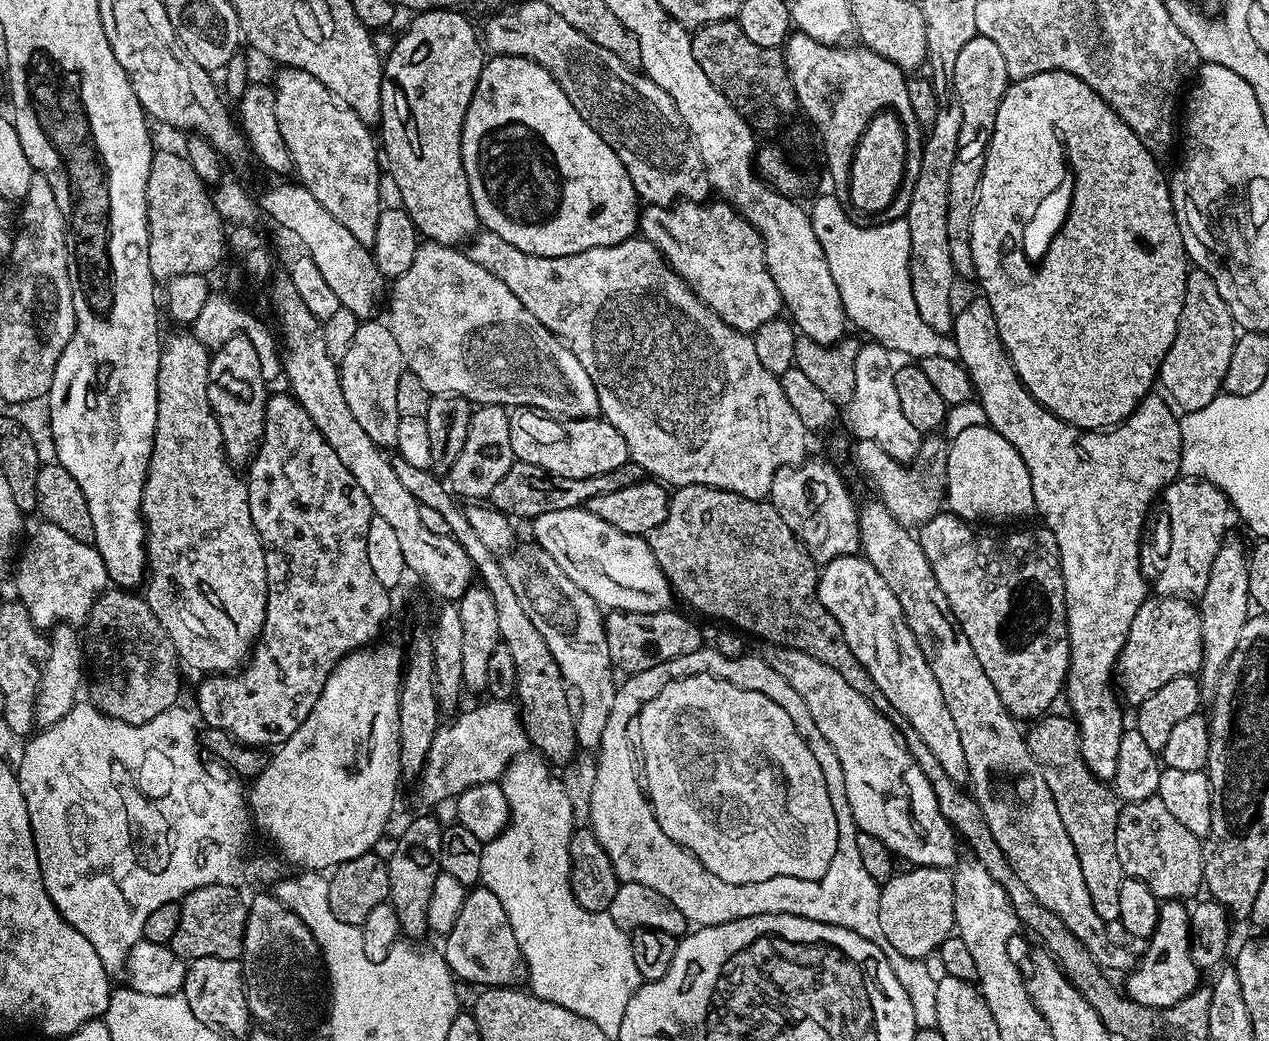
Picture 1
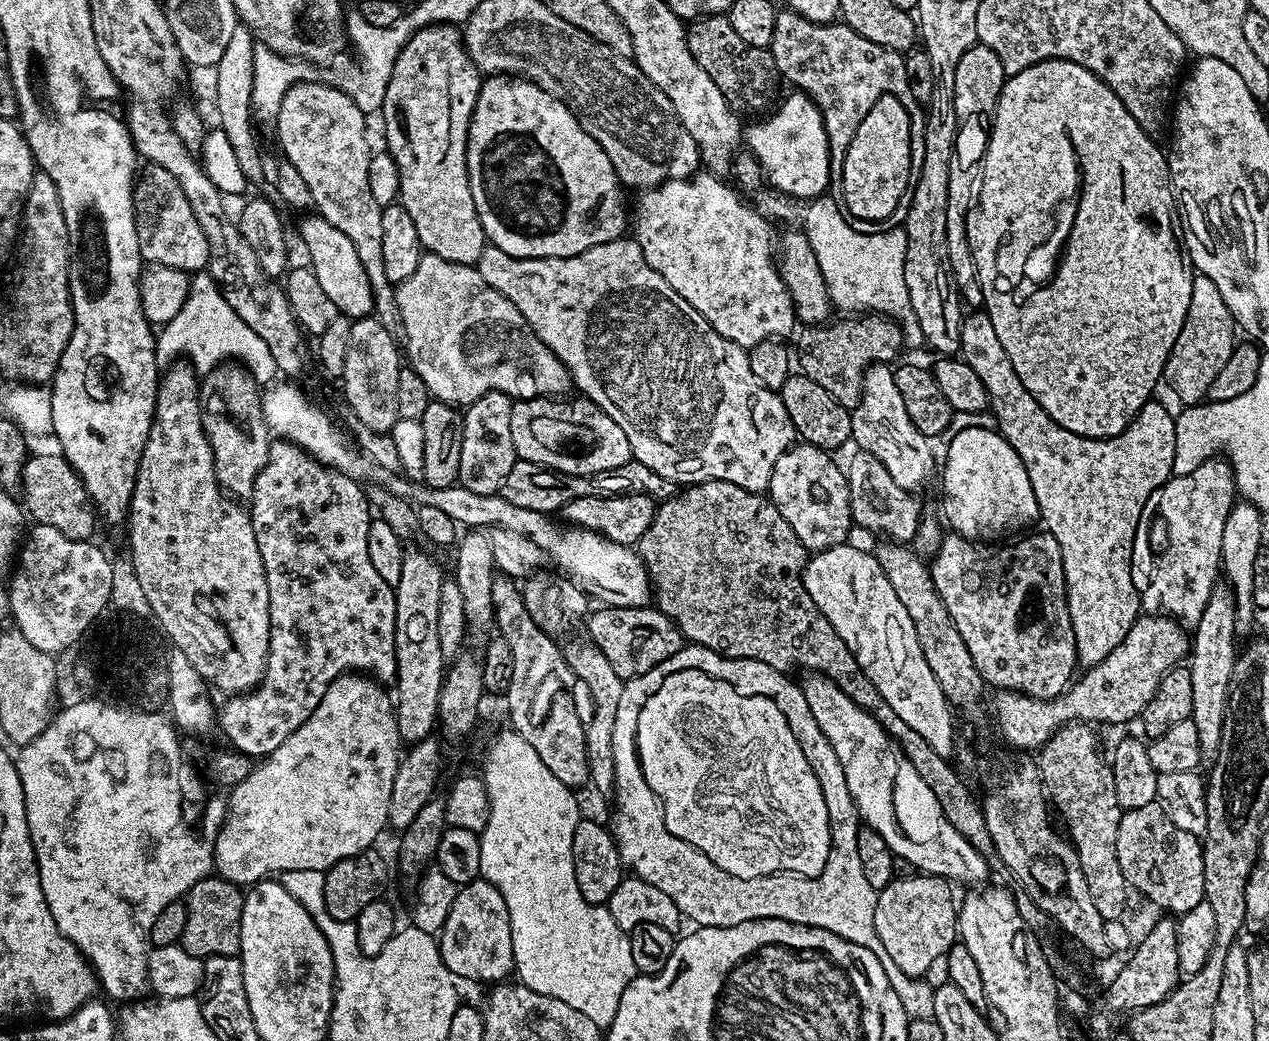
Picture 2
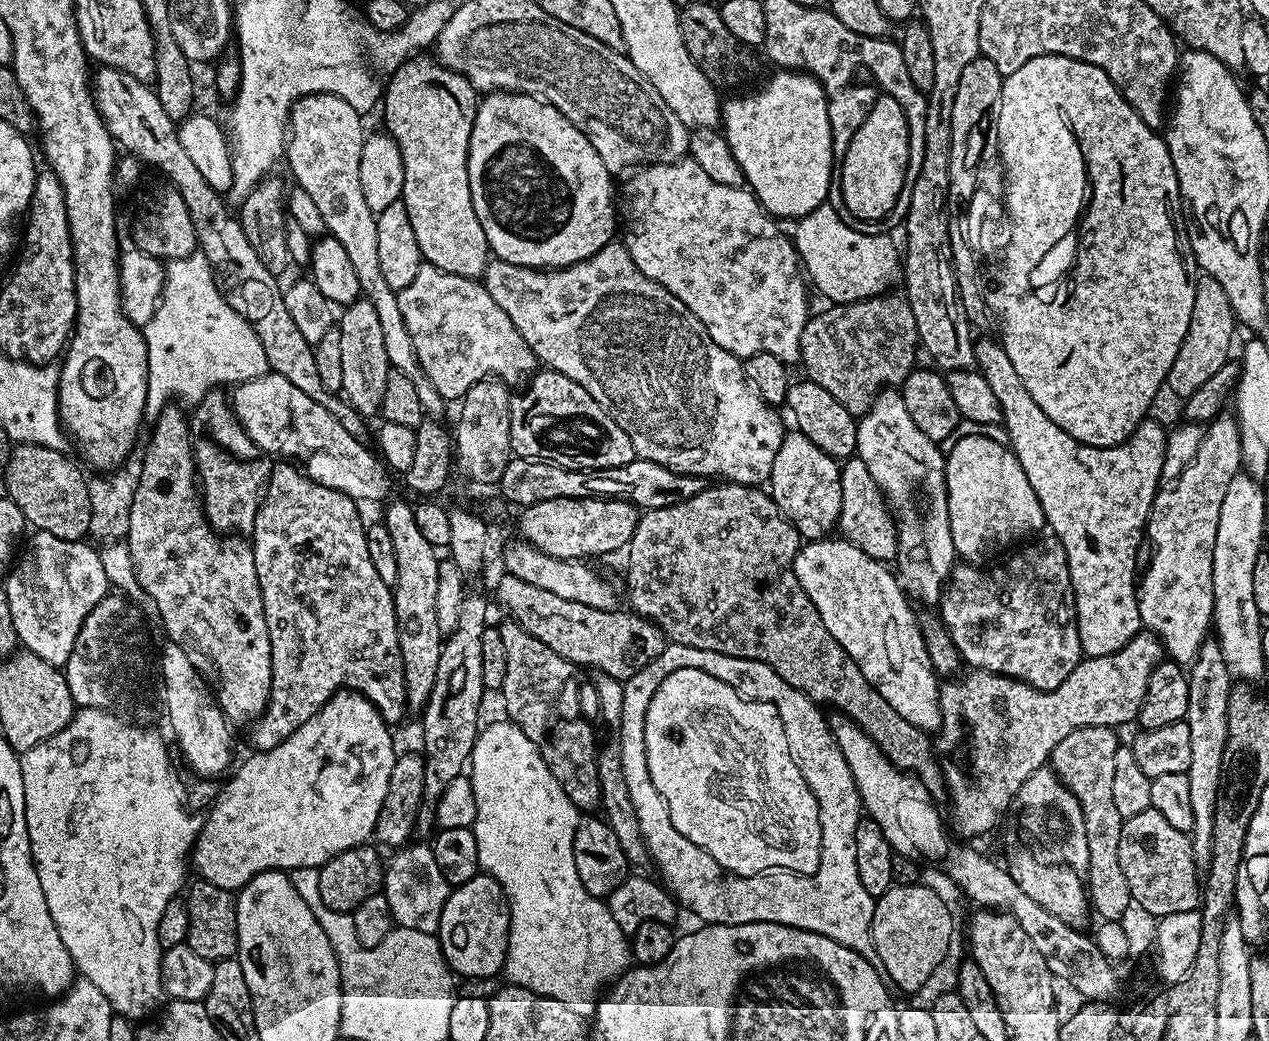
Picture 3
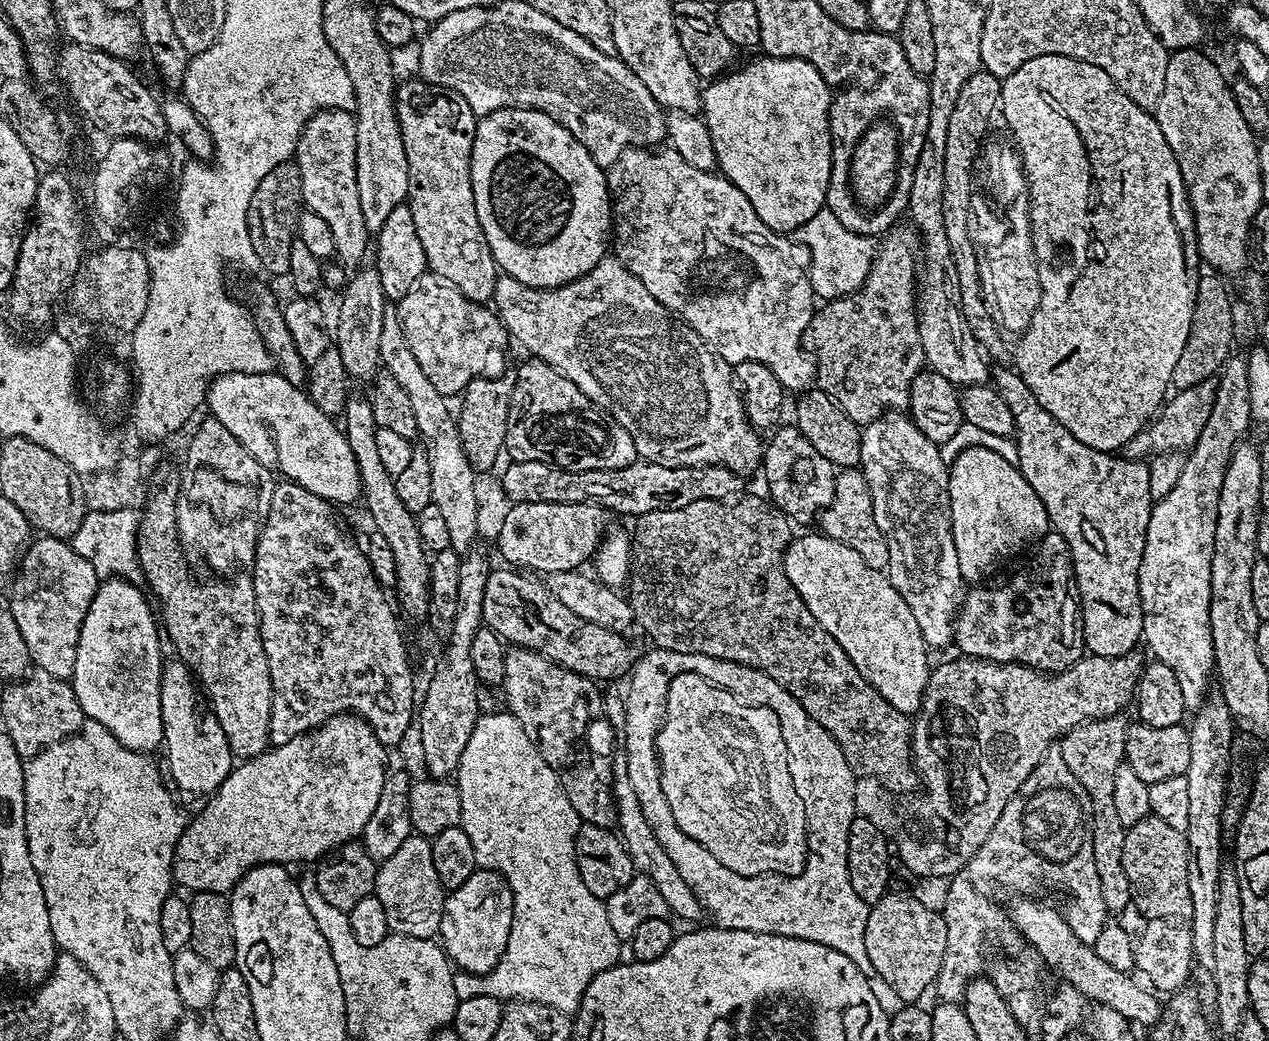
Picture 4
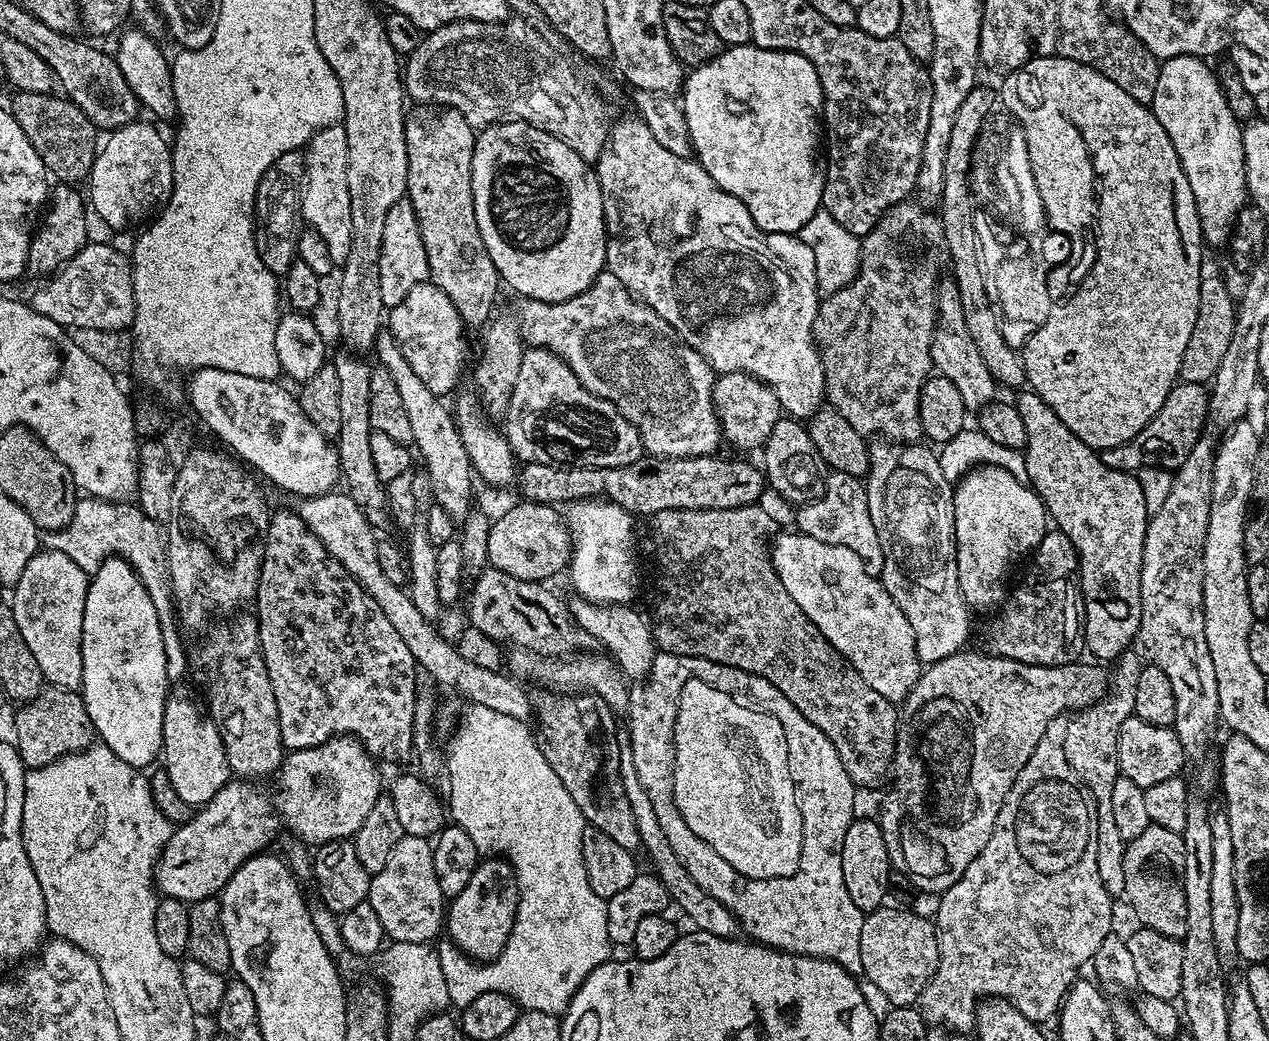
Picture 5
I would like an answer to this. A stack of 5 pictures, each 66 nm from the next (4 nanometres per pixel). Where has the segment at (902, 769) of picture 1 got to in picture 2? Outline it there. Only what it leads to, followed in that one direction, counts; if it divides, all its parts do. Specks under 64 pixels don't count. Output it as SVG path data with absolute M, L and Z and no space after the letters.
M816 673L804 679L801 688L806 702L822 734L834 746L834 754L845 771L846 784L858 806L861 821L878 830L878 834L886 838L886 846L890 846L893 856L903 863L905 860L913 864L917 873L972 884L968 886L983 885L987 881L984 879L990 875L987 862L974 846L970 846L970 842L966 842L966 838L962 838L962 834L958 834L958 830L954 830L954 826L950 826L950 822L946 822L938 798L934 798L933 790L917 774L896 740L833 680Z

